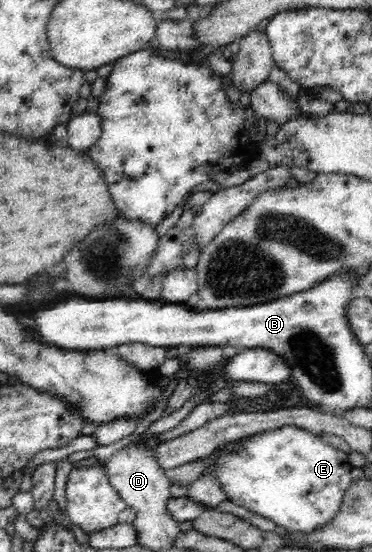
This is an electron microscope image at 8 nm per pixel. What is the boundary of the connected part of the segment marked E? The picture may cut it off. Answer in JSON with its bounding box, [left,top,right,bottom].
[201,425,354,534]

